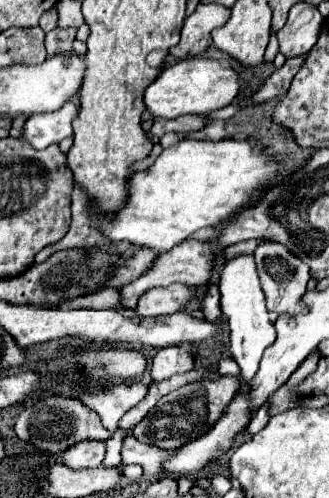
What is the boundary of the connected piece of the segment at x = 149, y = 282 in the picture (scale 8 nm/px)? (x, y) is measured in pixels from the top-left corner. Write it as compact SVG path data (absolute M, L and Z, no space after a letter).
M181 242L179 246L173 246L171 250L159 254L159 258L155 258L155 262L147 268L147 272L143 272L135 282L129 282L127 286L119 288L121 294L121 308L131 310L135 308L137 300L141 294L145 294L147 290L155 288L155 286L169 286L173 282L185 284L185 286L201 286L207 284L211 280L211 270L213 270L213 246L205 244L205 242Z

